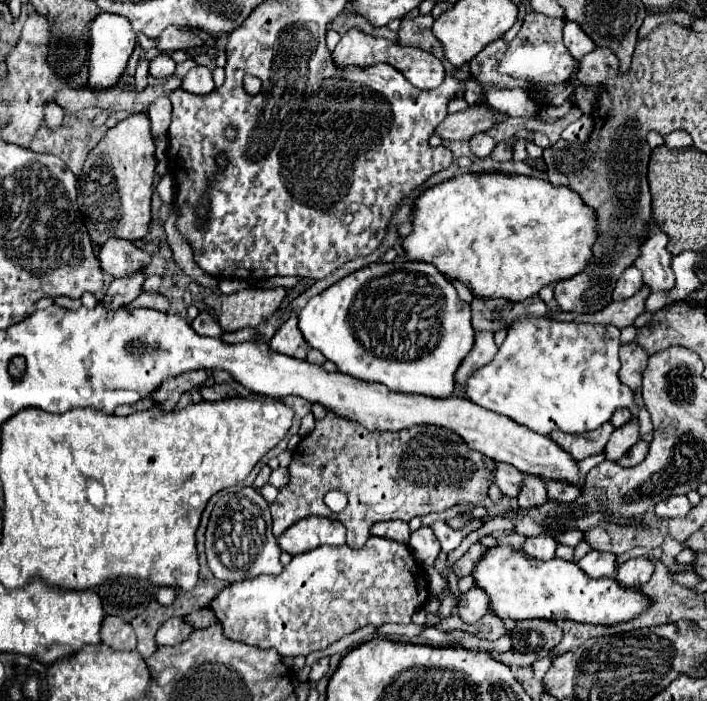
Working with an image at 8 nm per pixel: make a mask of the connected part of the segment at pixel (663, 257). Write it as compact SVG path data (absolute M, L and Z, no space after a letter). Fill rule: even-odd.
M650 220L648 236L640 246L640 256L634 266L644 274L644 282L652 292L666 292L674 287L674 272L670 268L672 254L666 250L666 244L668 236L654 220Z

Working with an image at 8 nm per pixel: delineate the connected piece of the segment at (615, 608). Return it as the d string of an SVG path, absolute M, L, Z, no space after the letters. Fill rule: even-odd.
M494 546L486 552L486 558L478 562L474 568L474 580L476 586L486 590L490 594L490 610L500 618L510 620L528 620L528 618L546 618L546 620L574 620L582 624L622 624L630 618L636 618L638 614L644 614L652 602L648 596L644 596L636 588L624 588L614 578L600 578L594 580L576 566L576 562L566 562L560 558L552 560L534 560L524 554L524 550L514 550L510 546Z

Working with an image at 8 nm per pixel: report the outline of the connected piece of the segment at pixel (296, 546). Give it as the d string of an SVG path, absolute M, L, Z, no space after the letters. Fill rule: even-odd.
M308 516L292 524L280 538L278 544L282 552L290 556L298 556L310 552L318 546L342 546L346 544L346 528L342 522L324 518L324 516Z

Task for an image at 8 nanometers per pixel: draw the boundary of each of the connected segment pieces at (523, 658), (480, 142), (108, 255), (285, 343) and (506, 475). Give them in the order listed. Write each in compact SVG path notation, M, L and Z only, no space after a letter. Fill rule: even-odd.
M507 651L507 652L490 652L492 657L507 666L512 665L531 665L536 660L540 658L540 655L535 652L530 653L518 653L514 651Z
M486 132L476 134L474 138L470 138L470 150L472 150L478 158L488 158L490 152L492 152L492 148L494 148L494 144L496 144L496 142L494 142Z
M122 238L106 240L98 248L96 258L100 262L100 268L114 278L128 276L136 270L142 270L150 262L150 254L142 252L130 240L122 240Z
M290 316L272 336L270 340L270 350L298 358L298 360L306 360L306 354L310 350L308 342L302 338L302 332L298 328L298 316Z
M496 462L494 468L494 482L498 484L498 488L508 494L508 496L516 496L518 494L518 486L522 482L522 472L514 470L514 466L506 464L506 462Z

